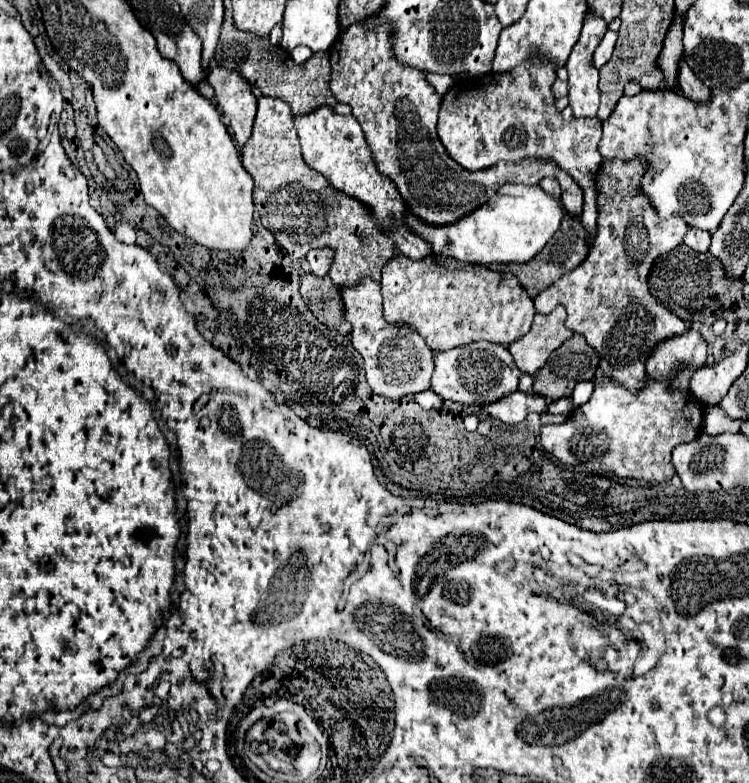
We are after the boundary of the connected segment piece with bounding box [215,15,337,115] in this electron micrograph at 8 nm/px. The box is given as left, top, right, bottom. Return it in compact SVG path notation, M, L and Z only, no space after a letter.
M225 15L223 27L221 27L221 39L215 49L215 63L221 67L227 67L231 71L239 71L247 77L247 81L253 87L263 89L263 95L285 99L289 103L293 115L309 113L321 105L333 107L337 101L333 101L333 93L329 89L331 79L331 67L329 67L329 53L313 53L305 63L297 65L289 51L281 47L273 47L269 39L253 37L247 31L239 31L233 23L231 15Z

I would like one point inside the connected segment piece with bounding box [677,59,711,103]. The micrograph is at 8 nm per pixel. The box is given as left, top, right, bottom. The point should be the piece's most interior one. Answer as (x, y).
(690, 86)

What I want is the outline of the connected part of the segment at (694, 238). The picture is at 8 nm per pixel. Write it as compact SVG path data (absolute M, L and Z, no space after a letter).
M691 227L691 229L685 233L683 243L685 243L687 247L691 247L693 251L705 253L705 251L709 249L709 243L711 243L711 233L701 231L701 229L693 229L693 227Z

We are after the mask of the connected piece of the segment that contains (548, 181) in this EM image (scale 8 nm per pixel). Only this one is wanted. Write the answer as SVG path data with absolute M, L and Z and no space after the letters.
M545 177L541 183L541 189L545 189L549 195L553 195L555 199L561 199L559 195L561 195L561 189L559 189L559 181L555 179L555 177Z

